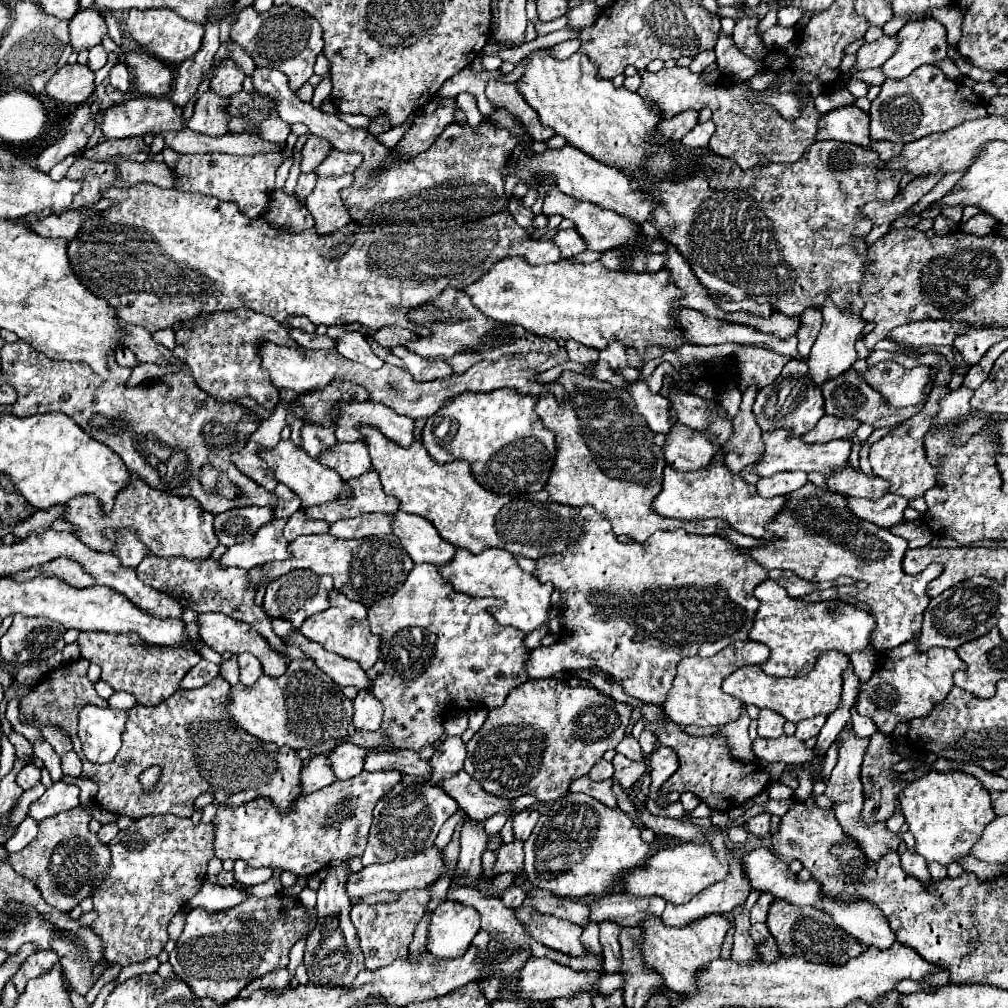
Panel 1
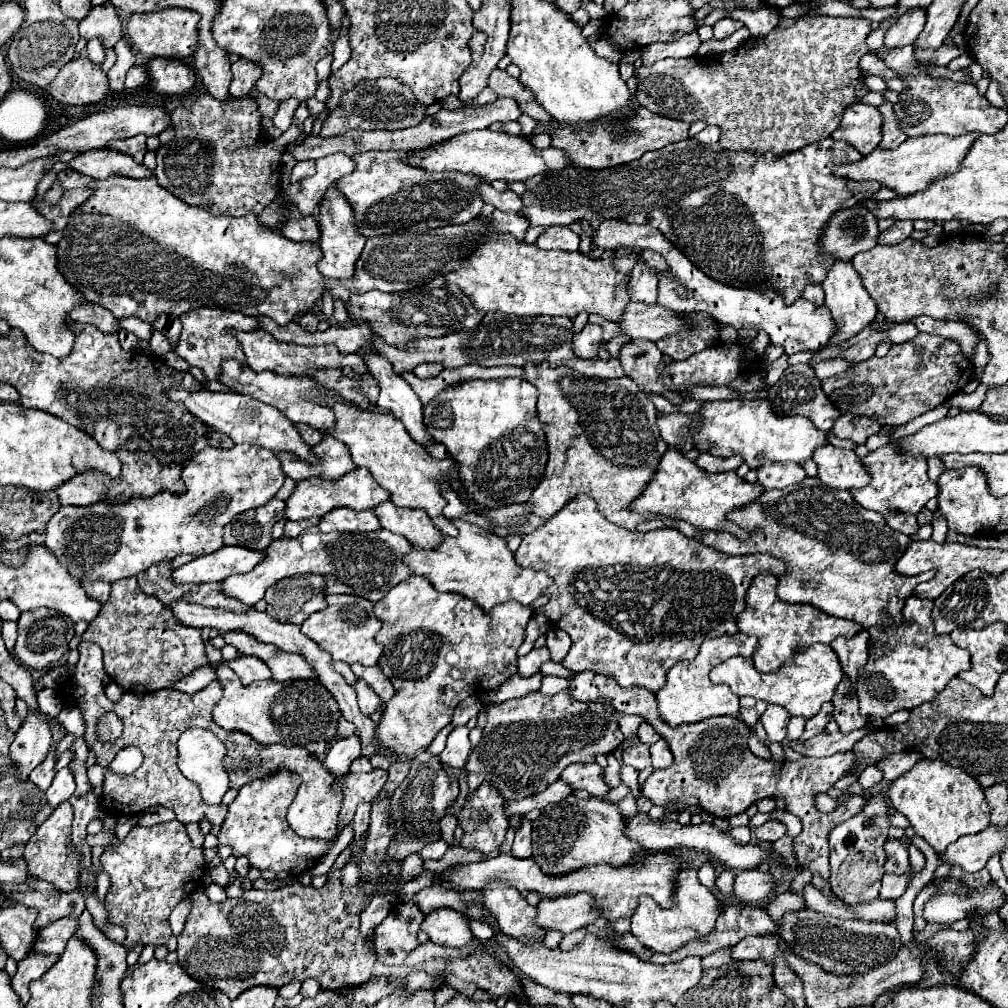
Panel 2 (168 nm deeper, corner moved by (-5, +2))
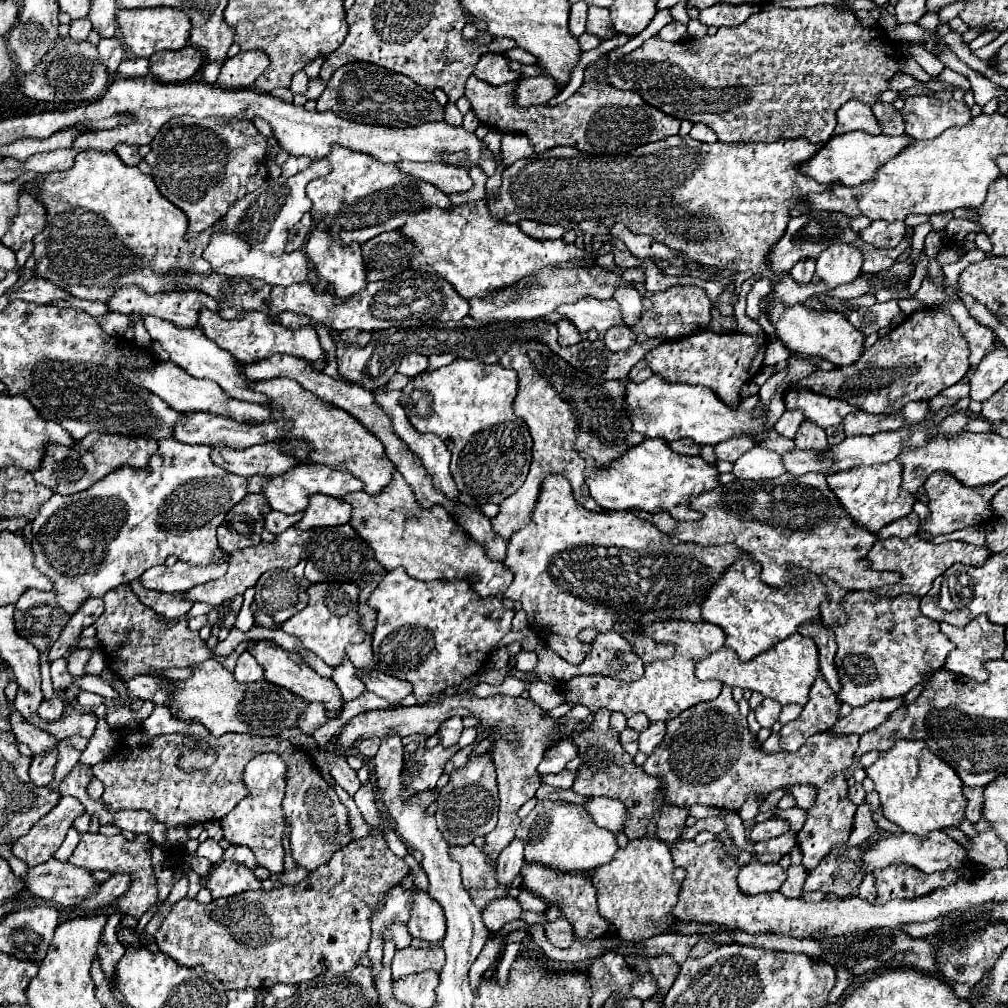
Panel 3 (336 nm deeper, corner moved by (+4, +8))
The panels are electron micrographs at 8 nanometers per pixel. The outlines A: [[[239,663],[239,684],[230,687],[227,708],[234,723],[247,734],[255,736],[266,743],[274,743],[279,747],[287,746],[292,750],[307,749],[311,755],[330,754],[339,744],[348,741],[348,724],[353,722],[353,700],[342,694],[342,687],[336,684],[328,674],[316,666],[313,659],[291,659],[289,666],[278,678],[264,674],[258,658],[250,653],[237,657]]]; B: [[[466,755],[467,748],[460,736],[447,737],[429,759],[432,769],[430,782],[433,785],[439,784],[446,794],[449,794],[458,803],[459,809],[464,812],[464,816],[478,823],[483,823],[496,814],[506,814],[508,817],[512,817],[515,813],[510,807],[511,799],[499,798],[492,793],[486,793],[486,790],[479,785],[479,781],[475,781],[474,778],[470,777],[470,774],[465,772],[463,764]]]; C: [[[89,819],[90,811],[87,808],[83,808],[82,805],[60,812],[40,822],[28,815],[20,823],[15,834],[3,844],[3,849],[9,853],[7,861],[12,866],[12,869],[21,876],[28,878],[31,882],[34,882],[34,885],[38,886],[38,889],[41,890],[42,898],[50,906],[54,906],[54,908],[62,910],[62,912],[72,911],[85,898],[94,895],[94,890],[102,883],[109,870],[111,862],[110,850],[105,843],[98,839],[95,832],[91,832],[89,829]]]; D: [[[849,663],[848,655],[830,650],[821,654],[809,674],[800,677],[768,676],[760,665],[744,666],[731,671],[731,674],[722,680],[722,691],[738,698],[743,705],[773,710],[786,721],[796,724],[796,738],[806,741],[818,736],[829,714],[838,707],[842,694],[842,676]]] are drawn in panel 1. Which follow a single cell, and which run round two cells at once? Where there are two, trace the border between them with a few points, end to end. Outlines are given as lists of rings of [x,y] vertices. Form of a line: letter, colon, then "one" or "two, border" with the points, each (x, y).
A: two, border (263, 674), (251, 685), (247, 686), (239, 683)
B: two, border (463, 769), (441, 779), (437, 783)
C: two, border (38, 822), (34, 837), (19, 851), (9, 854)
D: two, border (826, 717), (823, 714), (814, 715), (801, 719), (796, 724)

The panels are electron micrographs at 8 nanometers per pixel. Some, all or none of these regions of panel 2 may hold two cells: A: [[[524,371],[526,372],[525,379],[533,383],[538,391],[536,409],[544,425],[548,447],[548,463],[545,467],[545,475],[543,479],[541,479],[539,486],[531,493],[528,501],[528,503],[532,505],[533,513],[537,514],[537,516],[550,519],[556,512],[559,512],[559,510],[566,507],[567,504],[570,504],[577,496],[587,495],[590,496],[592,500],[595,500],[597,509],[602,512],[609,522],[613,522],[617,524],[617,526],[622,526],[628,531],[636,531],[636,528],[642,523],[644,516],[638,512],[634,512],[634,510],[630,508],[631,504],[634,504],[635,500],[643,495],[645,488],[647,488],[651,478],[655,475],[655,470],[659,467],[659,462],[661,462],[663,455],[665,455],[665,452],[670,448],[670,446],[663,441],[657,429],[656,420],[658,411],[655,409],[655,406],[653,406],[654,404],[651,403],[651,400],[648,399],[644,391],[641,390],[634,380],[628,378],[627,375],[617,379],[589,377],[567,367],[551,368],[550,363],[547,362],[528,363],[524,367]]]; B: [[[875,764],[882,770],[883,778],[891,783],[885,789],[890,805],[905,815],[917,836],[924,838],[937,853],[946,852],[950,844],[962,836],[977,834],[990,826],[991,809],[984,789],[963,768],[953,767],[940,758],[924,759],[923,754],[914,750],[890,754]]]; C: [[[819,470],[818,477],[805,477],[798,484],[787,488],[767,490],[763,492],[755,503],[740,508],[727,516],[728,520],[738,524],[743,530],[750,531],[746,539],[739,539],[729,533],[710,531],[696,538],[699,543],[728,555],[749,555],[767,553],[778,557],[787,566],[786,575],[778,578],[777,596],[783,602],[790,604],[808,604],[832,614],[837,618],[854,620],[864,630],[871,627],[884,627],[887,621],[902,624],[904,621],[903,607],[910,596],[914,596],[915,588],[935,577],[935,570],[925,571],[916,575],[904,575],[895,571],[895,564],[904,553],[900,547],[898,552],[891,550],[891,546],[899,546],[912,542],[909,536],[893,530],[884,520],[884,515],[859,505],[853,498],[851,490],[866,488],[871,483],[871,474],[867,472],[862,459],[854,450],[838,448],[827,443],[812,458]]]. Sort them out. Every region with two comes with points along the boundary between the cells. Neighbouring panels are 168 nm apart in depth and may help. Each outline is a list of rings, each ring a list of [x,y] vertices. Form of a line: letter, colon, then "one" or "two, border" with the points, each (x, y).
A: one
B: two, border (923, 759), (915, 763), (899, 777), (890, 781)
C: two, border (818, 476), (831, 487), (850, 491)

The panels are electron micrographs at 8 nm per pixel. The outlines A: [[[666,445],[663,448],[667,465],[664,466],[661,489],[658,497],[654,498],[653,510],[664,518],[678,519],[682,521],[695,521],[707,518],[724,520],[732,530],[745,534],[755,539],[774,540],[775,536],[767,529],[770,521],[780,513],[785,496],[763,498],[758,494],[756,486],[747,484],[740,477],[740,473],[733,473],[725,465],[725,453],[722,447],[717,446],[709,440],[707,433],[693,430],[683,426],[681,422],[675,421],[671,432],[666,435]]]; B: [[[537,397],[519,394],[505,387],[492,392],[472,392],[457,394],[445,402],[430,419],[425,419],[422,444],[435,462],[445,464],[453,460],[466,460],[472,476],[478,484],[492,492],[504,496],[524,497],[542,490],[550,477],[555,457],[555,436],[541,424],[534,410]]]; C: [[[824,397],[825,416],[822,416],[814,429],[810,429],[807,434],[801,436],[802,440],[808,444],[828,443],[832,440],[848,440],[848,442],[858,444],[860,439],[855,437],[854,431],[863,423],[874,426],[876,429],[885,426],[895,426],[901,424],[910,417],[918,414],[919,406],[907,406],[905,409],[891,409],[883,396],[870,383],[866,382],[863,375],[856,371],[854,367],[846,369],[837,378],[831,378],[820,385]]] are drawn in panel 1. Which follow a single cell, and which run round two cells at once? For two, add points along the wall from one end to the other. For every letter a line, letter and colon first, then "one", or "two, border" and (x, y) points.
A: two, border (721, 449), (713, 460), (701, 469), (684, 471), (667, 465)
B: one
C: two, border (825, 414), (828, 413), (837, 417), (854, 417), (862, 423)

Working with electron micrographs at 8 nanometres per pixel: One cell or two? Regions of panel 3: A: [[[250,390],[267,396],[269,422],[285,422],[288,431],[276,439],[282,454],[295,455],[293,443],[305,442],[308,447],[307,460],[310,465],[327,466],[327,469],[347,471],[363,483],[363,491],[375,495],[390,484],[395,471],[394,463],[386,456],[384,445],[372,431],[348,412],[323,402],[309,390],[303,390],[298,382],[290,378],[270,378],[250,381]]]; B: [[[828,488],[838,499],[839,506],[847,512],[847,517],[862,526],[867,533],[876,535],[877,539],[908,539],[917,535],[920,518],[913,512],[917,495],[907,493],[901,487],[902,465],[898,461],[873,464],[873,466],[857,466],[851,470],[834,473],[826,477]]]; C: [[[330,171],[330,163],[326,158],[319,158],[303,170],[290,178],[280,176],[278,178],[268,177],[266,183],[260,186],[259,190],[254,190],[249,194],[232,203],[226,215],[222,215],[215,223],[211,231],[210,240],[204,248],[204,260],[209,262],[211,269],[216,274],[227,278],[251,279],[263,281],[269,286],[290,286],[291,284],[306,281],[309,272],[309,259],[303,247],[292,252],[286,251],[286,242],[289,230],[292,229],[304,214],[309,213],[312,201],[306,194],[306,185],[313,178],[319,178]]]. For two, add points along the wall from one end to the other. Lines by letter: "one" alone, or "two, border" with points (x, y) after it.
A: one
B: two, border (912, 512), (910, 511), (904, 517), (891, 521), (876, 535)
C: one

